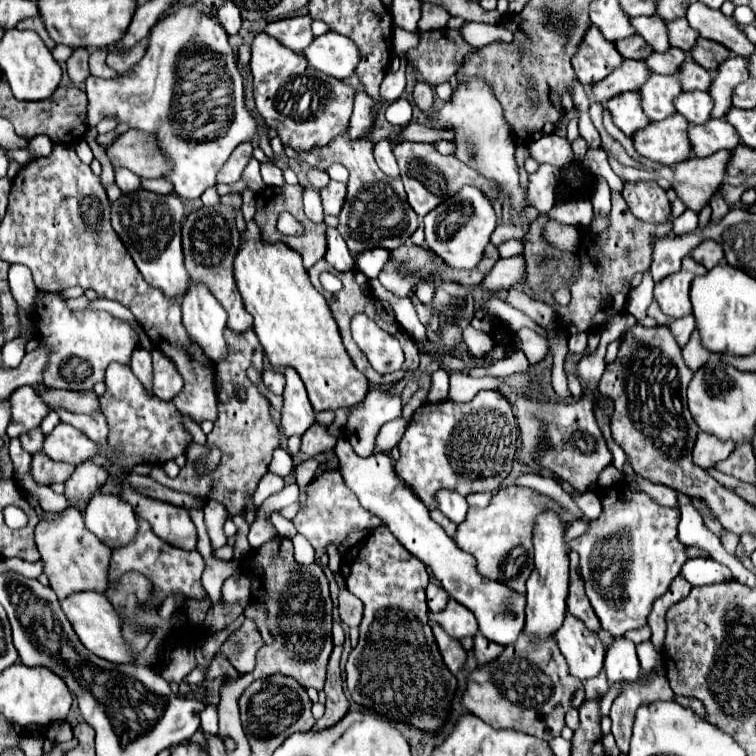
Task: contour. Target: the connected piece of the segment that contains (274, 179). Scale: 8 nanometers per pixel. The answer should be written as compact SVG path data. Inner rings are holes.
M270 162L260 164L260 174L262 174L264 184L268 184L268 186L282 186L284 184L282 170L276 164L270 164Z

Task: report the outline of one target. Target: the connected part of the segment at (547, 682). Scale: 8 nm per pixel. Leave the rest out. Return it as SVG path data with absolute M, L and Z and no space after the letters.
M522 632L514 644L506 646L496 660L470 672L462 694L462 706L494 728L512 728L546 742L560 736L564 714L570 708L580 708L582 702L584 686L574 676L568 676L568 666L556 640L538 640L526 632Z

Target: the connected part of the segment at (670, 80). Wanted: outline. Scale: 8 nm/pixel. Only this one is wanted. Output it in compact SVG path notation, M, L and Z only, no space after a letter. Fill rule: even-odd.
M652 74L646 84L638 90L640 94L640 104L644 114L650 118L650 122L664 120L672 112L676 112L672 100L682 92L680 82L676 76L662 76L662 74Z

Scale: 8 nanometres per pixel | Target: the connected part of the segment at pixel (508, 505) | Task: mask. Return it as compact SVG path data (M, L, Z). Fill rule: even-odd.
M504 486L494 492L486 508L470 508L466 520L458 526L454 542L464 552L476 558L476 568L482 576L502 582L518 594L526 594L526 580L534 568L532 556L532 528L534 518L544 508L550 508L554 502L548 496L542 496L530 488ZM520 546L520 552L512 552ZM508 556L508 560L504 560Z

